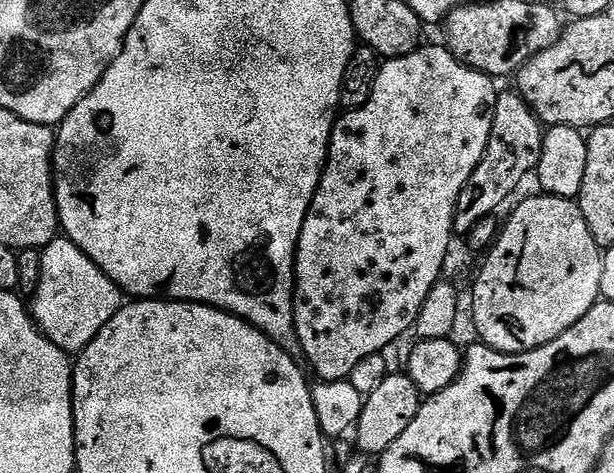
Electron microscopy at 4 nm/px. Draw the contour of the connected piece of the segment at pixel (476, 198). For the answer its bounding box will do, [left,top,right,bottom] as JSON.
[454,92,543,236]

